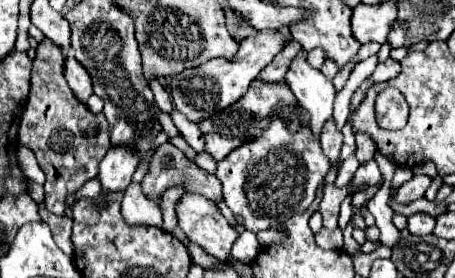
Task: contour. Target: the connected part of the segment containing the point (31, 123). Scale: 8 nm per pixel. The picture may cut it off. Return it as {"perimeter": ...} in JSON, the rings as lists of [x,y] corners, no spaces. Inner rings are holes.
{"perimeter":[[[45,37],[37,45],[33,75],[31,75],[29,105],[25,107],[21,129],[19,129],[19,143],[33,149],[47,177],[45,203],[49,203],[47,207],[53,213],[63,213],[65,197],[69,193],[79,191],[85,181],[97,177],[97,165],[101,163],[101,159],[111,147],[105,115],[91,113],[89,107],[75,97],[75,93],[65,81],[63,65],[65,65],[65,57],[61,53],[61,47]],[[69,157],[71,161],[75,159],[75,163],[69,165]]]}

